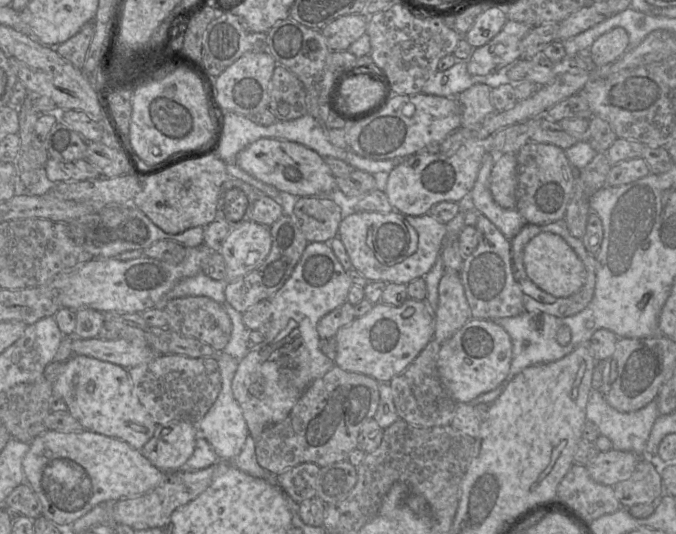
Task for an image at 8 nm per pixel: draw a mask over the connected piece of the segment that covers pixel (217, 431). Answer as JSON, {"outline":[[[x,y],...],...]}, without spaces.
{"outline":[[[223,351],[216,354],[216,360],[220,368],[222,388],[216,401],[197,426],[200,435],[212,446],[219,461],[233,462],[242,451],[249,434],[242,409],[232,391],[232,380],[238,368],[239,360]]]}

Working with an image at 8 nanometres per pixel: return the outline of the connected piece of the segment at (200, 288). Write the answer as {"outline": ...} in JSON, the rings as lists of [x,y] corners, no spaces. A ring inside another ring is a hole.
{"outline":[[[200,272],[195,276],[179,281],[164,296],[163,302],[187,296],[209,297],[223,306],[226,302],[225,282],[214,280]]]}

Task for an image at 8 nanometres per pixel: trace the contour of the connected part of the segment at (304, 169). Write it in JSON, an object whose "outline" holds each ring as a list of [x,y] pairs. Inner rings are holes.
{"outline":[[[260,138],[238,153],[236,164],[289,198],[327,196],[338,188],[336,178],[322,156],[304,145],[288,140]]]}

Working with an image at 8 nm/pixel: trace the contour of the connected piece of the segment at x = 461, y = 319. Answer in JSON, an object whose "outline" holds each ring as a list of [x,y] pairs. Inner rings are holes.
{"outline":[[[445,270],[439,282],[433,339],[444,343],[471,318],[459,272]]]}

